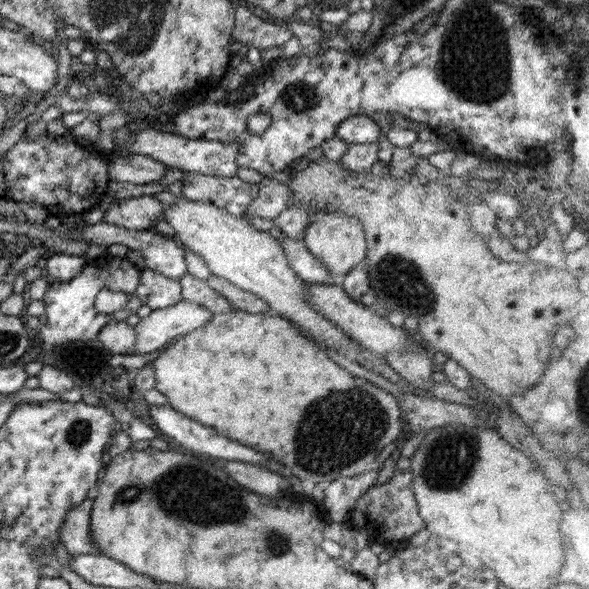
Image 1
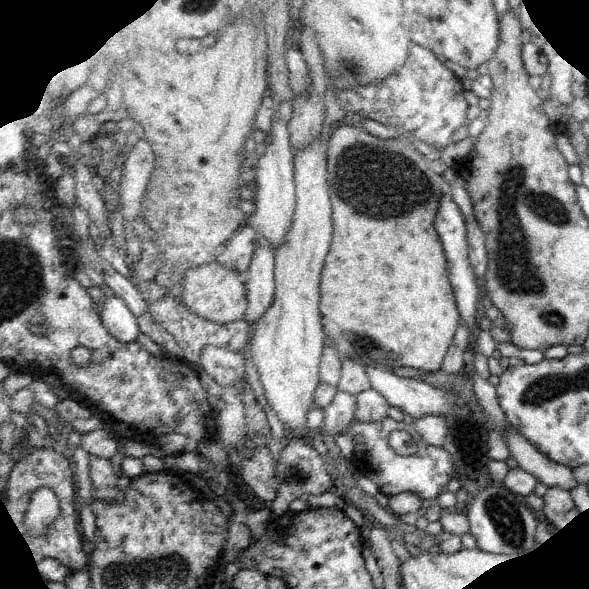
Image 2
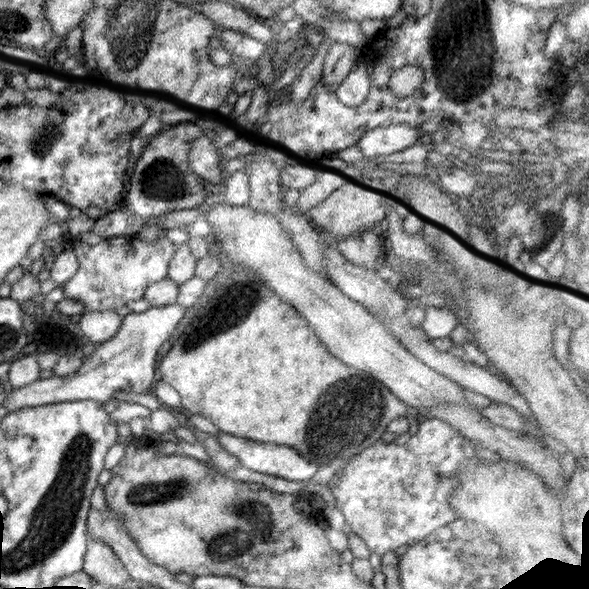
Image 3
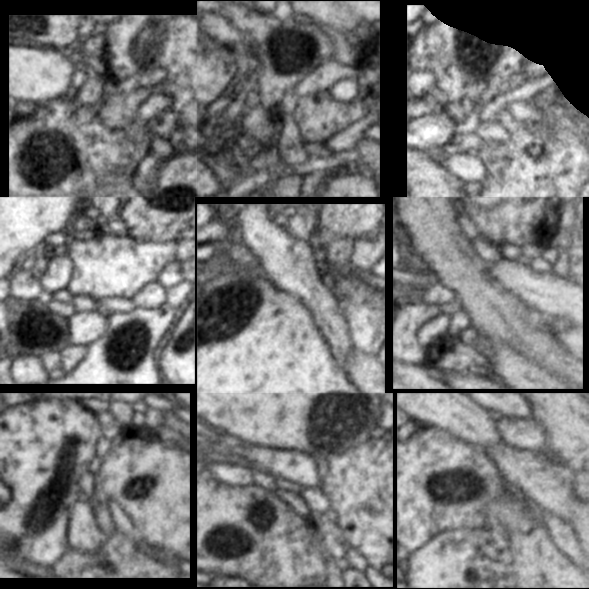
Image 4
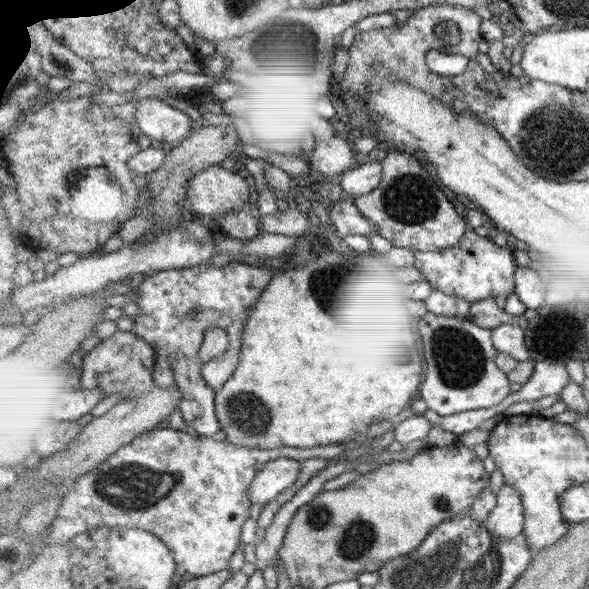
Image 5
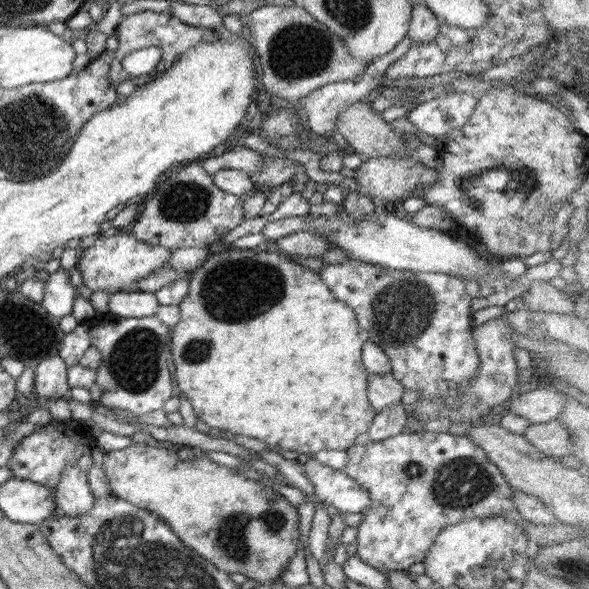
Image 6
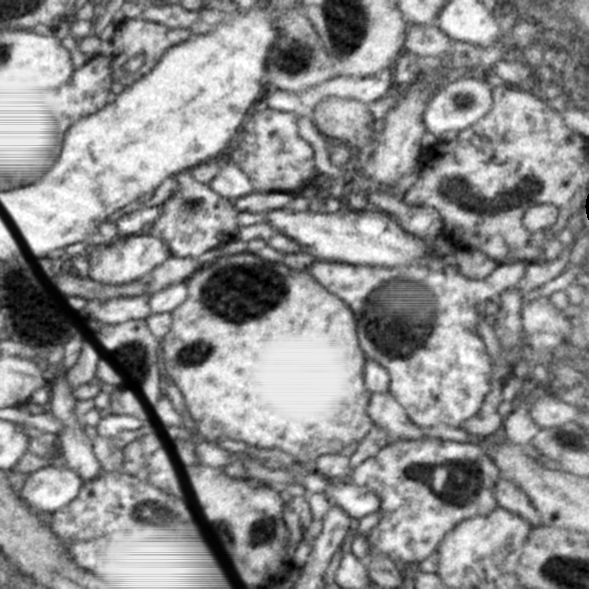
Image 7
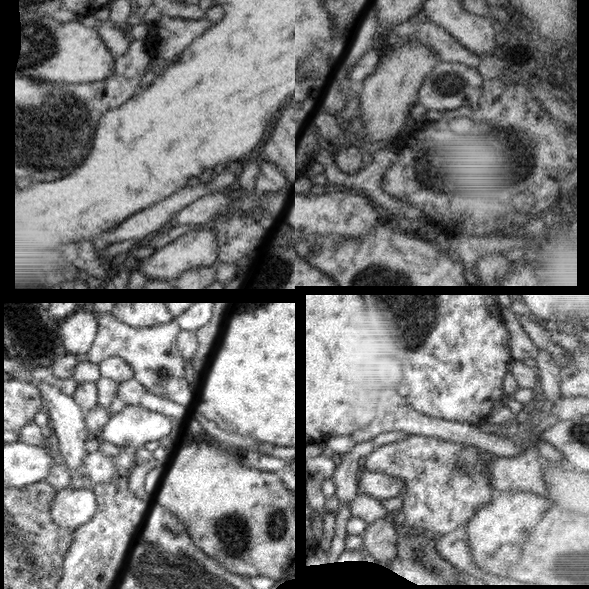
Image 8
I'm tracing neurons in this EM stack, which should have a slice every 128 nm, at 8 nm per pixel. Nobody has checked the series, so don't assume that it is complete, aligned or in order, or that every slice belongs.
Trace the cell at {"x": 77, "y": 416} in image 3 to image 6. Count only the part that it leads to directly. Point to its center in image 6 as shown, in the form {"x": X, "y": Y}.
{"x": 41, "y": 458}

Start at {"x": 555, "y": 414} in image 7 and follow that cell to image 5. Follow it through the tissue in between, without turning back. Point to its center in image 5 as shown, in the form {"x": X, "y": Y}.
{"x": 69, "y": 406}

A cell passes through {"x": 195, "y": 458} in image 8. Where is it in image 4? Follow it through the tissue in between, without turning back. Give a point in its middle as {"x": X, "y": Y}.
{"x": 247, "y": 531}

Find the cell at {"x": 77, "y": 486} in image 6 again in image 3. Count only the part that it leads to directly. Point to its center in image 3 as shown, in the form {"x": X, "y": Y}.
{"x": 102, "y": 563}

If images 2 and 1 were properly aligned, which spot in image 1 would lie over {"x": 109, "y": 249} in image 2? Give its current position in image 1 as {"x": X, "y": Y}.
{"x": 435, "y": 165}

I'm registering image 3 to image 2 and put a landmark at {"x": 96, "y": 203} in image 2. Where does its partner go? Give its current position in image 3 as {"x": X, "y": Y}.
{"x": 477, "y": 190}

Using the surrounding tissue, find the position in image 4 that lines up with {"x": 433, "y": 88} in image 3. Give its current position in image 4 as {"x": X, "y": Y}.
{"x": 450, "y": 85}

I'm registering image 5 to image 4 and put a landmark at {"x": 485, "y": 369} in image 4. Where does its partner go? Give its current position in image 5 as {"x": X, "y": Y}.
{"x": 97, "y": 373}

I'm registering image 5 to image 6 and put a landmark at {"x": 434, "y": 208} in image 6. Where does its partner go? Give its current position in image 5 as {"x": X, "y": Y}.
{"x": 154, "y": 208}

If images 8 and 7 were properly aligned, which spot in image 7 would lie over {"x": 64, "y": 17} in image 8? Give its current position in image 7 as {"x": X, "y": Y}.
{"x": 35, "y": 27}

